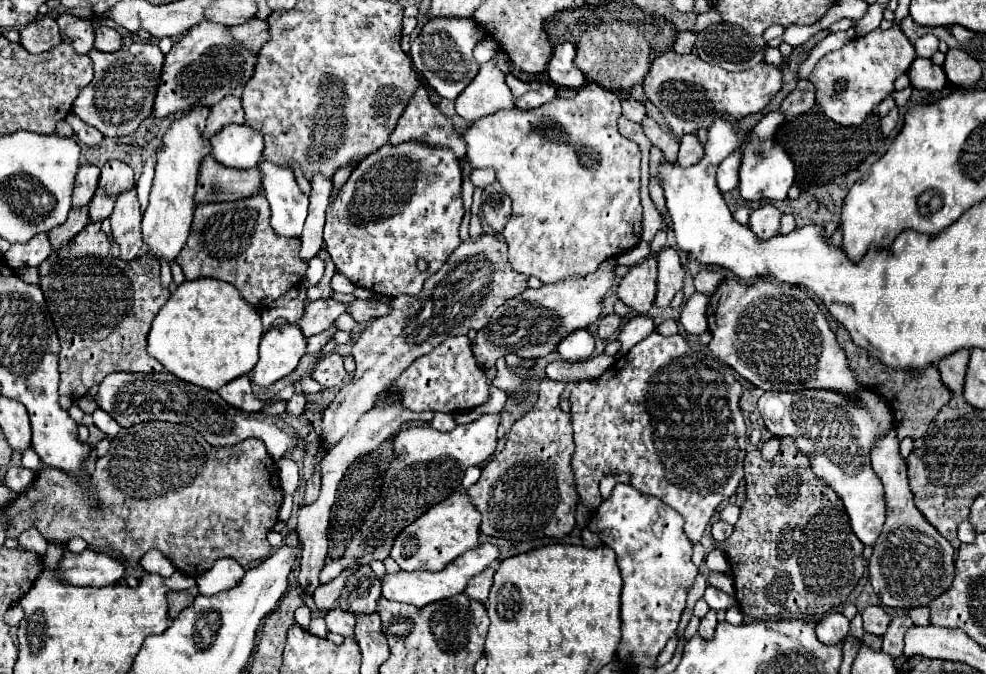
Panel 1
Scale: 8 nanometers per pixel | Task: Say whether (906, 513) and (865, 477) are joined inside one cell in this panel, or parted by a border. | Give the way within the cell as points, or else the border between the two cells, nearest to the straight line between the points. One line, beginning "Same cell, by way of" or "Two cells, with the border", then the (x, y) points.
Two cells, with the border (873, 546), (886, 522), (887, 503), (883, 483), (871, 466), (870, 451), (872, 445), (877, 440), (880, 440), (881, 436), (889, 428), (894, 427)

